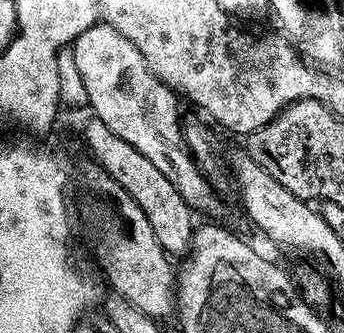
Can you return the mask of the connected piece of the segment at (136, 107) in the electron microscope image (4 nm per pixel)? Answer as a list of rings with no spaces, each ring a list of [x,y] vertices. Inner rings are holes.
[[[103,24],[86,28],[70,48],[74,52],[74,64],[78,64],[82,75],[82,84],[86,84],[88,106],[98,121],[106,124],[110,132],[122,136],[126,144],[134,144],[134,148],[178,188],[178,196],[182,196],[193,211],[214,209],[216,194],[204,179],[205,171],[193,158],[184,139],[177,95],[156,79],[146,60],[142,60],[142,52],[138,52],[122,32]]]

